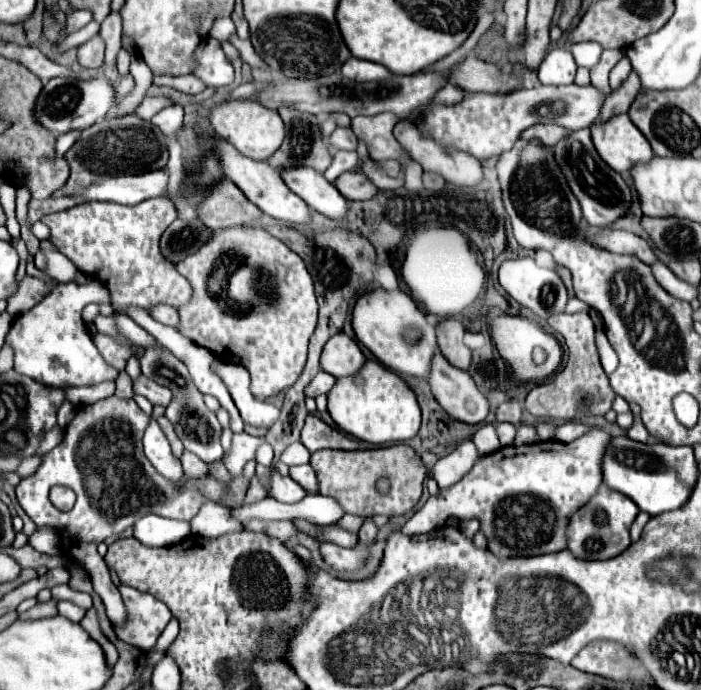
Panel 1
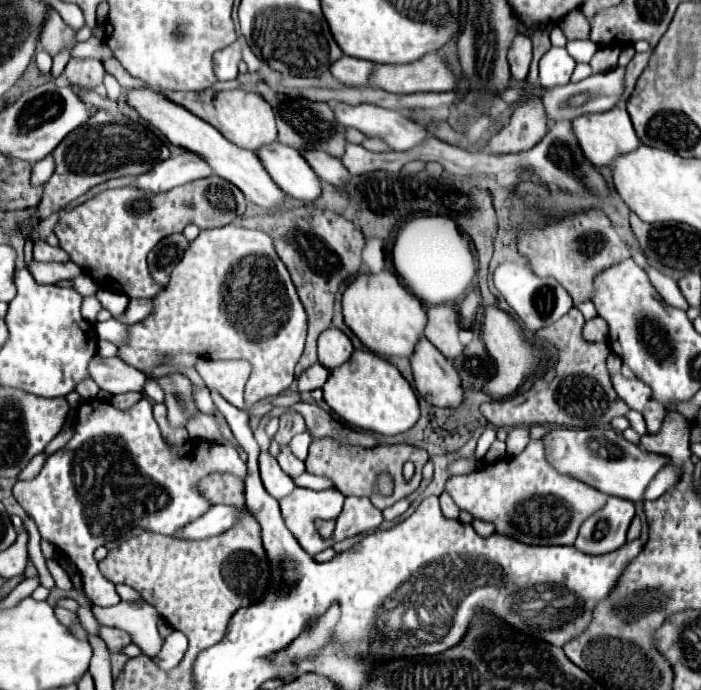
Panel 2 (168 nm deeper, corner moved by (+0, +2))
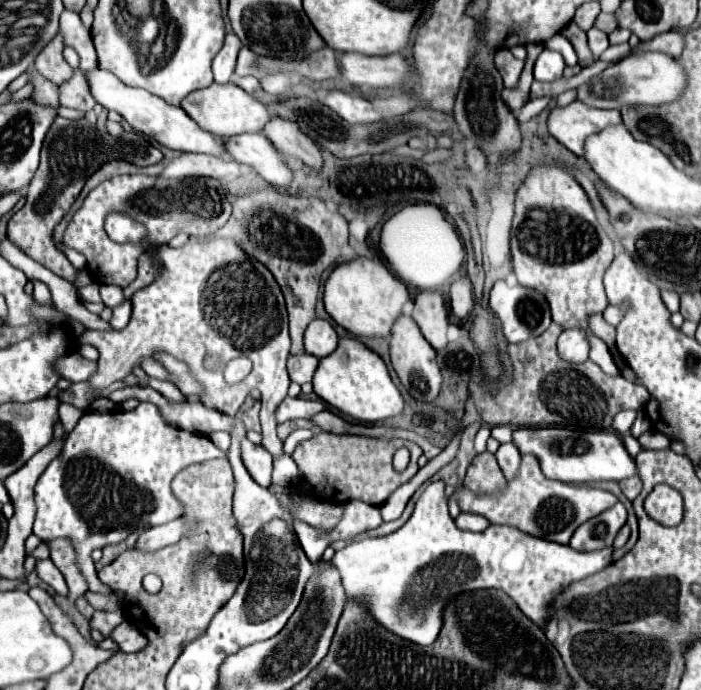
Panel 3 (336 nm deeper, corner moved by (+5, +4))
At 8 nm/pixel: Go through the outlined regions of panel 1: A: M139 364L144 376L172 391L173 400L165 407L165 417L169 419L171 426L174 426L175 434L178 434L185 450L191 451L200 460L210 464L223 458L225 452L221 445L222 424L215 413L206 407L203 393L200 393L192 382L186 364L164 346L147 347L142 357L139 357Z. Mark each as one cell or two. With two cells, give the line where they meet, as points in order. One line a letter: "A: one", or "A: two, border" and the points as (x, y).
A: one

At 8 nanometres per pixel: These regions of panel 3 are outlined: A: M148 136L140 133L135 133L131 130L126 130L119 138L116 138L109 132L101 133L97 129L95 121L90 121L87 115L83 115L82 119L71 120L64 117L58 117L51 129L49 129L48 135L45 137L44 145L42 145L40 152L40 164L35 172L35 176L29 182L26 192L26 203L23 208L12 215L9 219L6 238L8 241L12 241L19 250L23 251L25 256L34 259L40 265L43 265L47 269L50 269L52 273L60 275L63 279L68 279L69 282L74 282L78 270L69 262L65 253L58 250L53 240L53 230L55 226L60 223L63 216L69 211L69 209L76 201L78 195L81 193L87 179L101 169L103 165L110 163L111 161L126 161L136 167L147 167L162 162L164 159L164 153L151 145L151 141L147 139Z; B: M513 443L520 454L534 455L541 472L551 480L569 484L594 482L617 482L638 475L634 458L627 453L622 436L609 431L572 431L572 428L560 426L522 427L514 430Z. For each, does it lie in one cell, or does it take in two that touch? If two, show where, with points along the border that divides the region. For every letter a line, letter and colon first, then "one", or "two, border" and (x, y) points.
A: one
B: one

